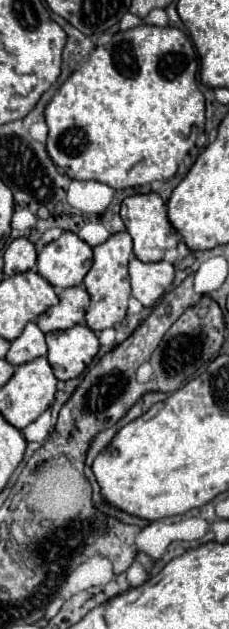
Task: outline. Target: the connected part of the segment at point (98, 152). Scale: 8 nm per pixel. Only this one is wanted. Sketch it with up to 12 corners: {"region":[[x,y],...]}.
{"region":[[175,27],[95,47],[47,153],[113,189],[167,181],[205,129]]}

